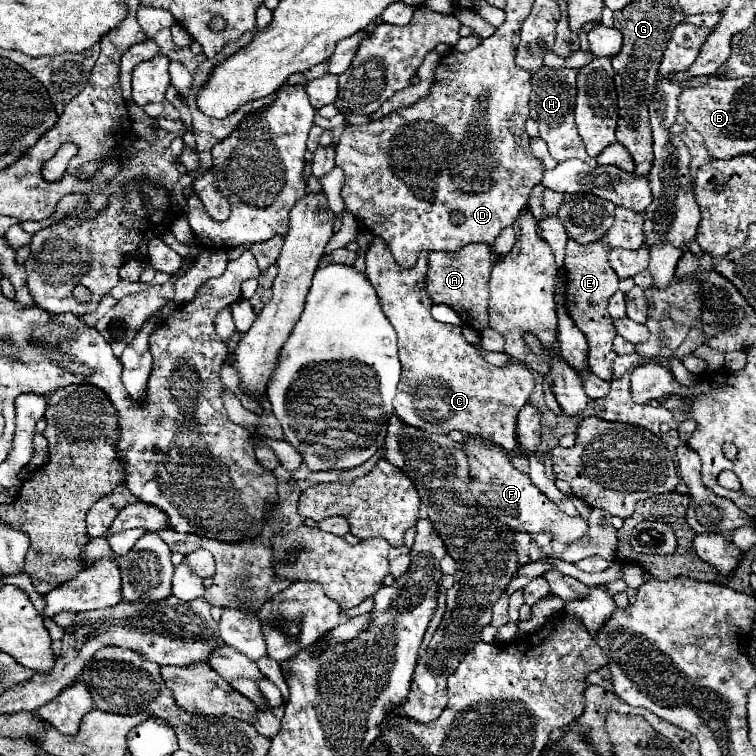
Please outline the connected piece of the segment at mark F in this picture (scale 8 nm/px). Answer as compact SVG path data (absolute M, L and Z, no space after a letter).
M467 435L469 441L465 443L465 453L469 459L471 469L471 483L469 489L477 497L477 501L491 511L497 519L507 523L515 531L525 533L539 533L539 531L551 531L553 537L561 543L573 543L581 539L587 533L587 521L581 517L569 517L557 509L553 501L549 501L529 479L529 475L517 471L509 459L503 447L491 443L489 439L483 439L479 435Z

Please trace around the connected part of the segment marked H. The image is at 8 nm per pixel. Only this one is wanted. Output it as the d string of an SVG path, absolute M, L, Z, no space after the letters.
M543 65L541 71L531 73L531 119L539 125L539 135L547 143L549 153L555 161L567 161L577 157L589 165L597 165L593 157L587 155L581 137L577 135L577 125L573 117L573 103L577 97L577 69L549 69Z

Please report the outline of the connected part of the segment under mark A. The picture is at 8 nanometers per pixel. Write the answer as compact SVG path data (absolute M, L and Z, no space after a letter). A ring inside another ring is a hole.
M465 245L455 255L445 251L429 253L428 271L425 288L431 293L433 303L449 305L457 311L457 315L465 321L465 325L477 329L481 345L487 351L503 351L503 337L489 327L487 321L487 299L489 299L489 275L499 257L493 253L491 245Z

